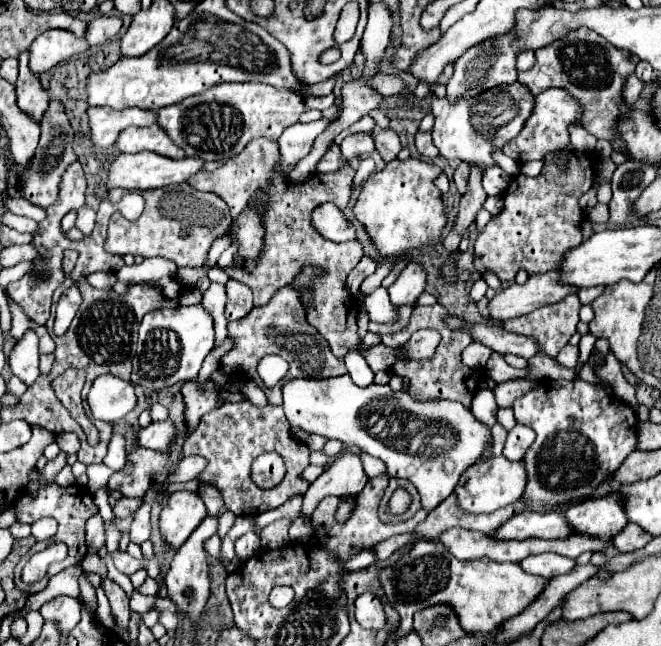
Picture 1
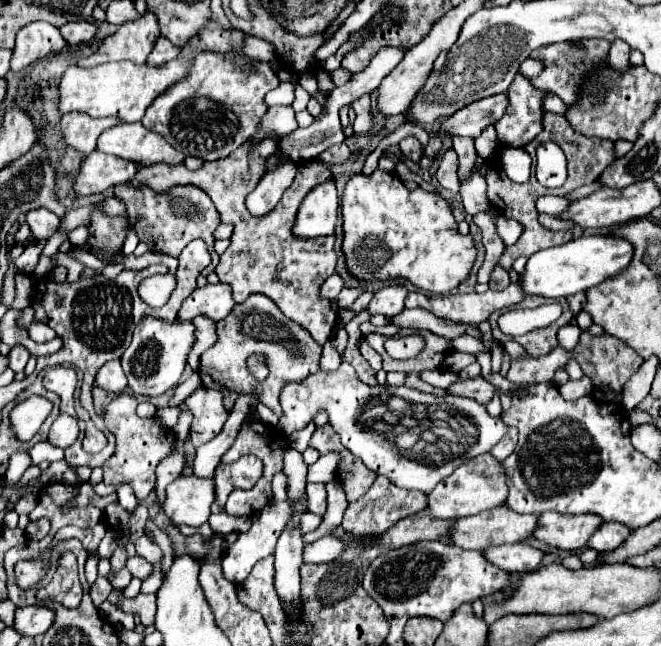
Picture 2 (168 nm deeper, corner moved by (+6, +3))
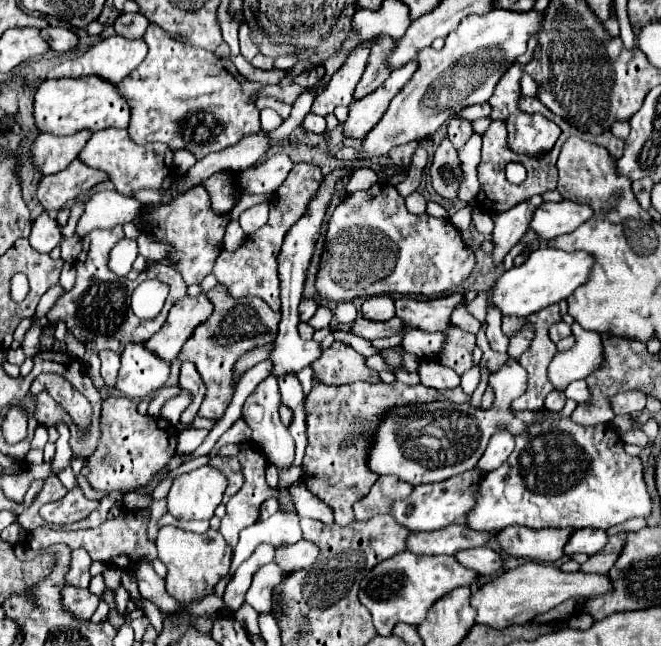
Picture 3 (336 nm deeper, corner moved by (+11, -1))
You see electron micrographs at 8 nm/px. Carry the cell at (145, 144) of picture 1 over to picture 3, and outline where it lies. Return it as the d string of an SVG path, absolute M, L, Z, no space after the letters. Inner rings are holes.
M117 128L95 132L87 146L81 150L79 160L83 160L91 168L107 172L109 180L115 184L115 190L123 196L129 196L131 192L141 188L159 188L165 176L173 170L173 150L169 150L169 146L159 142L139 146L129 138L127 130Z

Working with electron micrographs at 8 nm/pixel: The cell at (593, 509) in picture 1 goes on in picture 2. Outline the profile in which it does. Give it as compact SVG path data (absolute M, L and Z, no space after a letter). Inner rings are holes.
M540 514L532 536L550 548L580 550L600 524L602 518L594 518L594 514L582 514L574 518L568 514Z

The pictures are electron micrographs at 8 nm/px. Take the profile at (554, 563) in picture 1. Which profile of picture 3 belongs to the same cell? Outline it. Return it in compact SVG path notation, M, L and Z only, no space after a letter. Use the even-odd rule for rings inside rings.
M483 546L483 548L459 550L459 552L455 554L455 558L457 558L463 566L475 570L475 572L481 574L481 576L493 576L493 574L497 574L497 572L503 570L503 558L501 558L495 550L491 550L491 548L487 548L487 546Z

